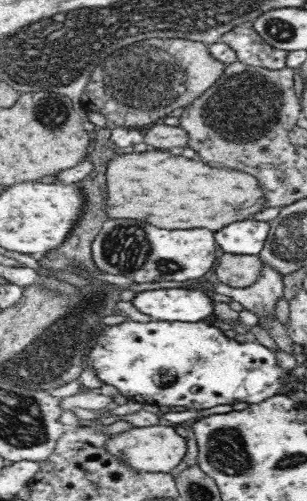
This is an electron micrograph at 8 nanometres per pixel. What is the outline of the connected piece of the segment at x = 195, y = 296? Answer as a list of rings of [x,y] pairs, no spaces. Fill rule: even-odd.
[[[164,288],[136,293],[130,303],[157,322],[199,322],[212,313],[211,301],[198,290]]]

